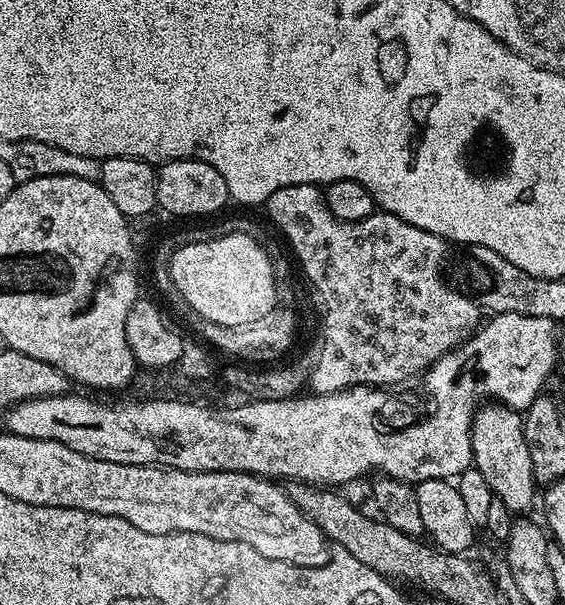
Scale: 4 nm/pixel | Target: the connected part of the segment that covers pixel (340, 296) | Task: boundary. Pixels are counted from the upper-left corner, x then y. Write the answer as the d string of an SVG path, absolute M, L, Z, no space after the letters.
M293 184L287 188L276 190L266 200L264 211L270 215L270 220L279 228L277 231L284 237L297 267L302 267L302 272L306 275L306 280L318 291L318 300L322 303L322 349L318 352L318 361L314 364L314 369L308 372L308 388L311 393L323 396L329 392L339 392L345 388L354 388L357 384L369 384L371 386L402 386L405 380L421 377L426 369L432 367L434 363L443 356L445 352L451 352L474 335L479 327L478 312L480 308L477 303L469 300L471 297L465 291L457 292L452 285L446 281L446 276L442 271L446 268L446 248L447 241L440 236L433 236L431 232L420 230L400 218L396 218L390 212L381 210L375 211L374 215L364 218L360 222L344 222L338 220L328 210L326 197L323 189L316 184Z

